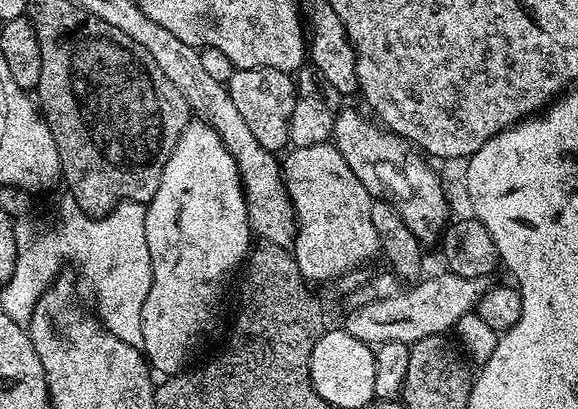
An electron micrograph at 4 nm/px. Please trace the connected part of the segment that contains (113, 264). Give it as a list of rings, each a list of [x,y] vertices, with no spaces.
[[[71,196],[60,206],[60,223],[36,234],[19,247],[16,256],[17,281],[26,280],[35,290],[35,299],[44,295],[44,274],[59,268],[63,262],[73,262],[88,281],[96,297],[94,313],[114,336],[133,344],[142,343],[142,304],[144,294],[144,250],[146,222],[136,222],[136,202],[120,202],[109,214],[86,216]]]

